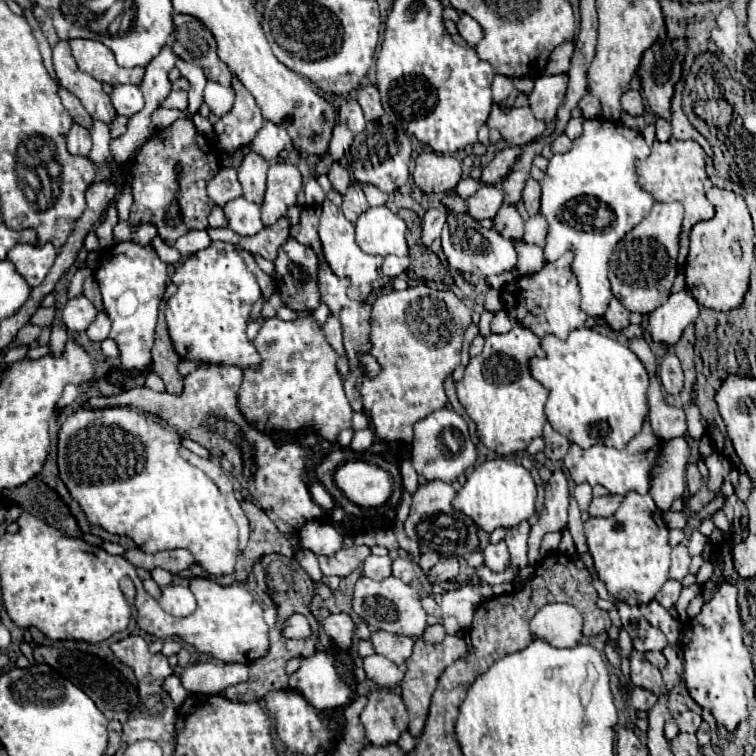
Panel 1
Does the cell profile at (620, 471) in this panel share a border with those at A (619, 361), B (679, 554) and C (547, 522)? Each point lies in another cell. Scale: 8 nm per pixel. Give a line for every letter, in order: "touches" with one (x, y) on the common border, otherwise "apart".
A: touches (608, 445)
B: apart
C: touches (566, 474)

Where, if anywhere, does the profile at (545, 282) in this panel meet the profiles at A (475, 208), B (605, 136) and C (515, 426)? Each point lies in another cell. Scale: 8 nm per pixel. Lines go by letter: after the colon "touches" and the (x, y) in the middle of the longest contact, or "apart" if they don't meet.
A: apart
B: touches (575, 277)
C: touches (529, 329)

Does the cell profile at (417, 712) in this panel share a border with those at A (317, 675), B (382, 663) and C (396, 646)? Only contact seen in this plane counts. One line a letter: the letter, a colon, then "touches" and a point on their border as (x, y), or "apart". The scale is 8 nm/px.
A: apart
B: touches (402, 677)
C: touches (411, 653)

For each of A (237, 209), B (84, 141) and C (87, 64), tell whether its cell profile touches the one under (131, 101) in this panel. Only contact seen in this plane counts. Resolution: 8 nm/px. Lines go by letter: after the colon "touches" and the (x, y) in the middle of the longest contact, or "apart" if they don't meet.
A: apart
B: apart
C: touches (127, 83)

